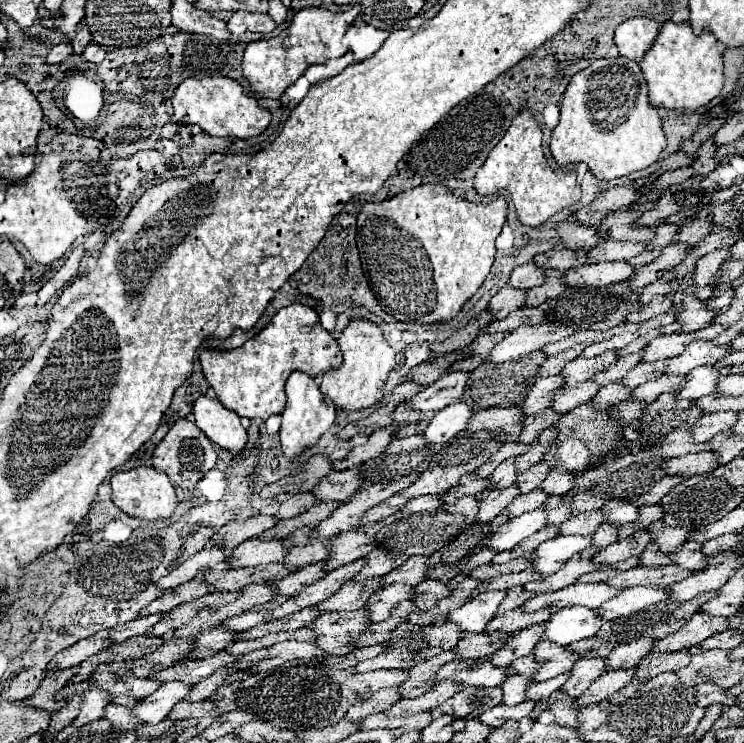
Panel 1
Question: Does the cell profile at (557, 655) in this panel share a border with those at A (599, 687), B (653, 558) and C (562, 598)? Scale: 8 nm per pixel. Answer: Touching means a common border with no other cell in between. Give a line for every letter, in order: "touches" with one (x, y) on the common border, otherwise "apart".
A: apart
B: apart
C: apart

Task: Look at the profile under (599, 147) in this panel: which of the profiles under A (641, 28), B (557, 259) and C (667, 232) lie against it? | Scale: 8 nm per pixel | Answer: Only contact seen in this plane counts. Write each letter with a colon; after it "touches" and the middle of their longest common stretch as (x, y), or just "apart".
A: touches (629, 59)
B: apart
C: apart

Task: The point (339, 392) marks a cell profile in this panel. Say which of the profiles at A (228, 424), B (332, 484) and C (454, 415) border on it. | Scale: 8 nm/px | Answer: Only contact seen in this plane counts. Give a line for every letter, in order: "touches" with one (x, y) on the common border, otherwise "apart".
A: apart
B: apart
C: apart

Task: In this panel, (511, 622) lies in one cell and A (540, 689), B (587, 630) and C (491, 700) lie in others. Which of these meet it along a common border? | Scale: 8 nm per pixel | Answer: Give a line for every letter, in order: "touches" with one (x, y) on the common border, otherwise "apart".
A: apart
B: touches (551, 616)
C: apart

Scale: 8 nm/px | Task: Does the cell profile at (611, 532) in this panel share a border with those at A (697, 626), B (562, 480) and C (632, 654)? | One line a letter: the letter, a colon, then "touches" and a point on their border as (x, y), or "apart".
A: apart
B: apart
C: apart

